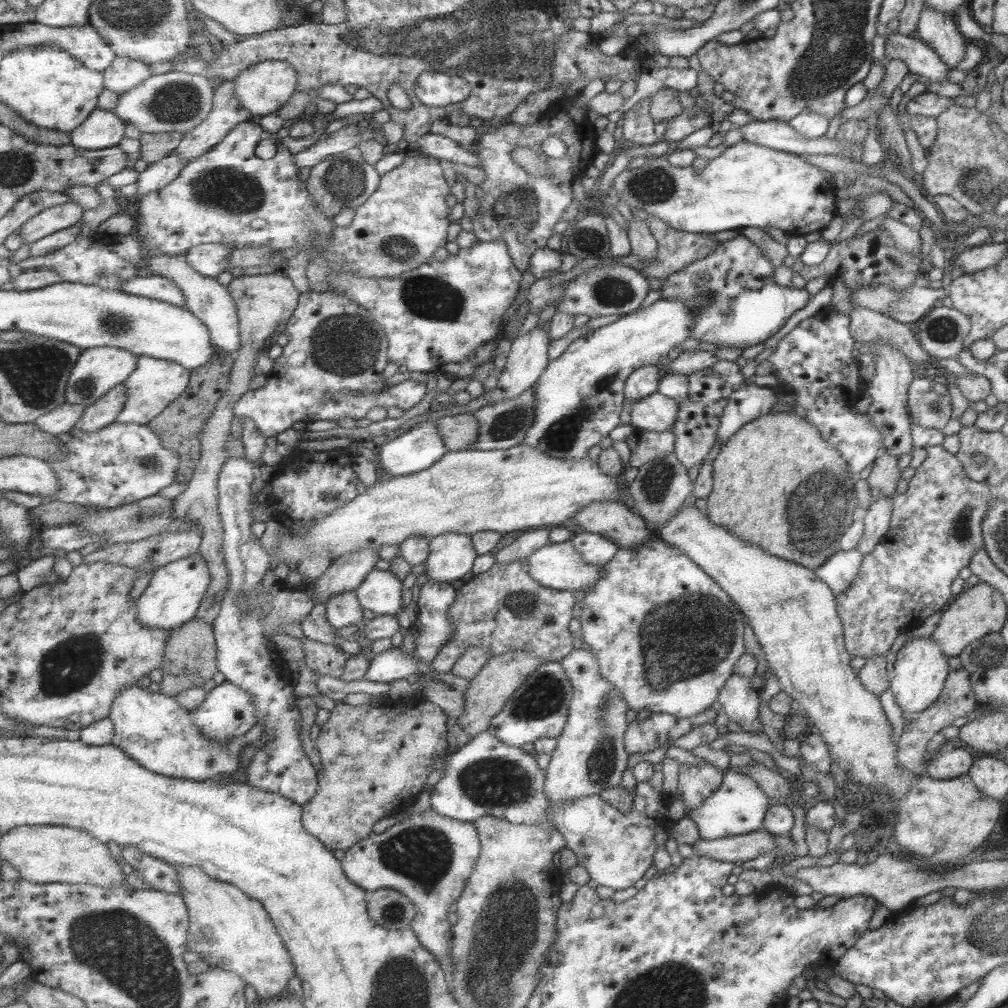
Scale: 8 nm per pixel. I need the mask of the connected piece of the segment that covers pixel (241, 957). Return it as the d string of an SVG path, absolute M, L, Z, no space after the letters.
M180 866L180 889L187 898L191 910L191 935L189 948L199 952L203 960L211 967L238 973L248 984L252 984L263 998L271 1000L279 998L280 994L288 988L292 978L296 978L296 964L288 945L276 926L275 919L268 912L264 903L257 898L252 898L247 891L232 882L222 882L220 878L212 878L200 866Z

